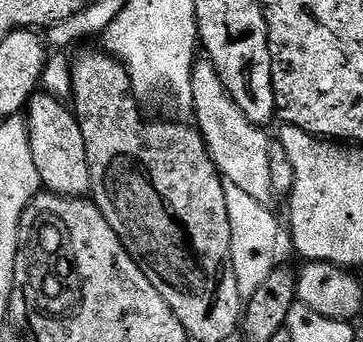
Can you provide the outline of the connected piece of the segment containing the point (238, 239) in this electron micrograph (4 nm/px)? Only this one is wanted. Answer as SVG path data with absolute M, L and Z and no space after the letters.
M225 183L224 193L232 231L234 278L238 278L241 297L249 298L257 293L258 286L262 286L262 282L266 282L266 278L270 278L270 274L278 267L276 251L280 248L280 224L269 205L250 198L250 194L238 190L238 186Z

